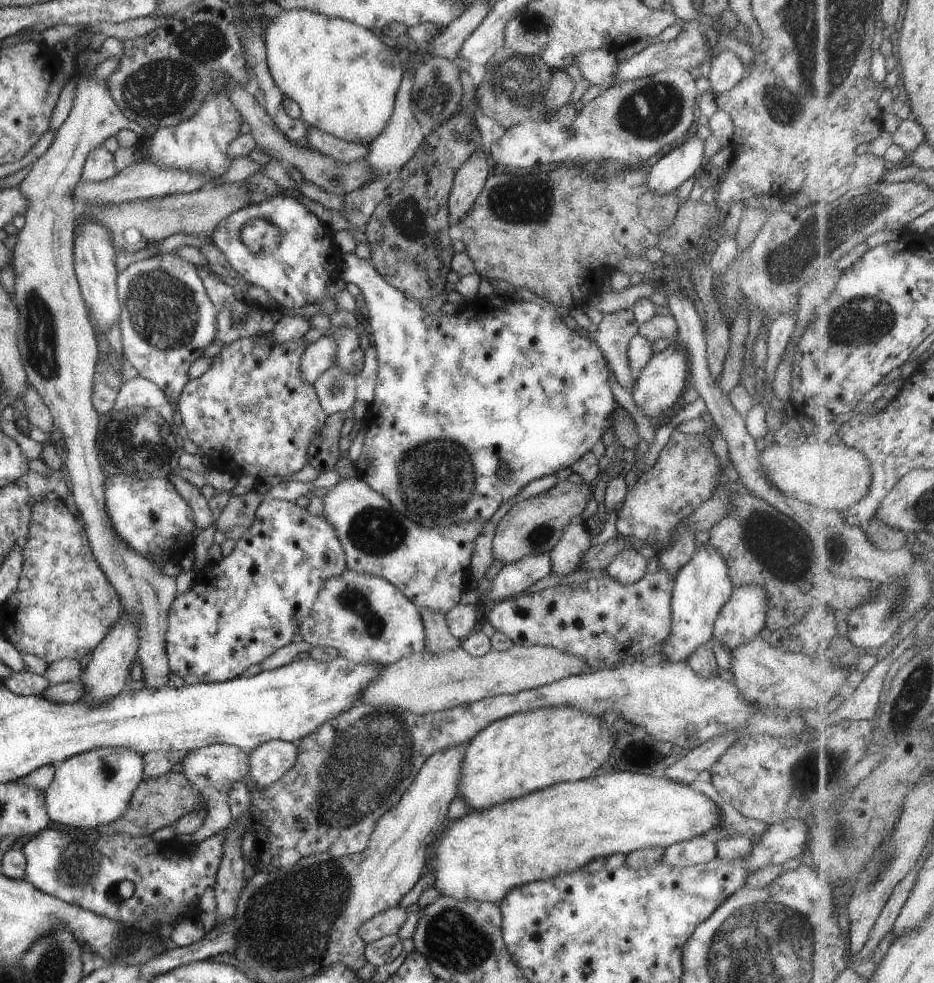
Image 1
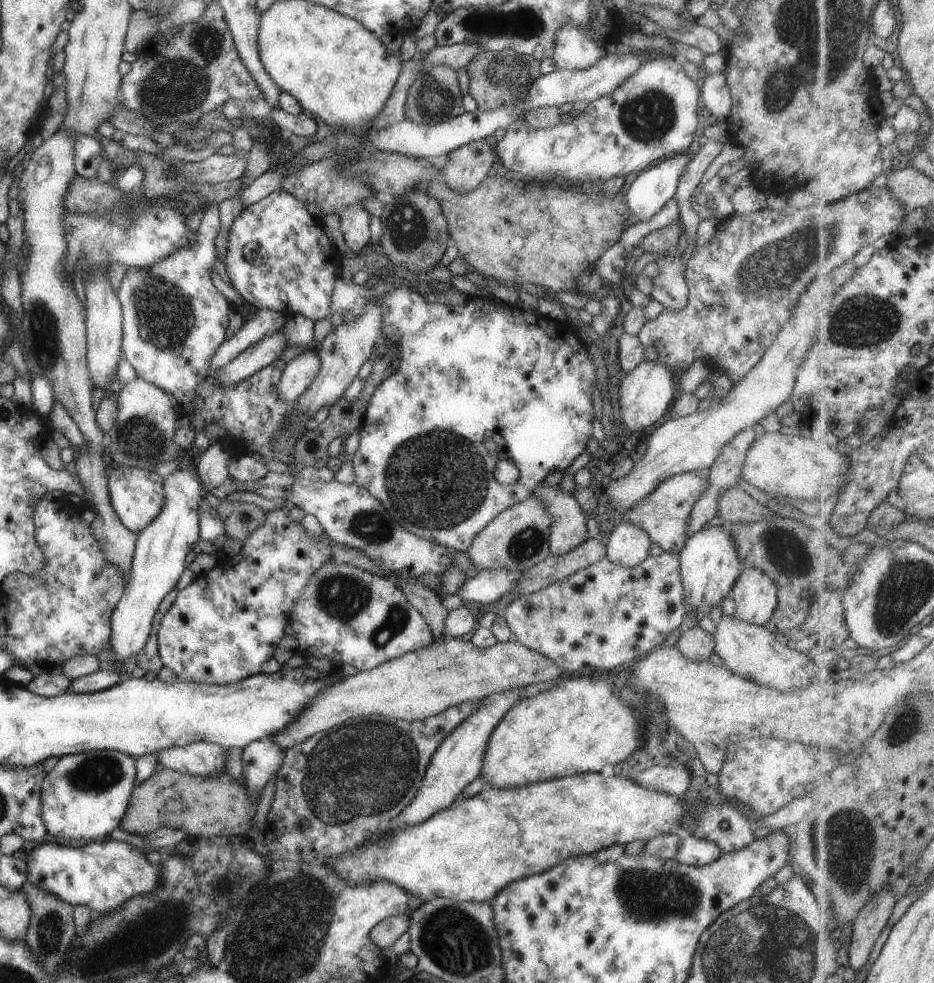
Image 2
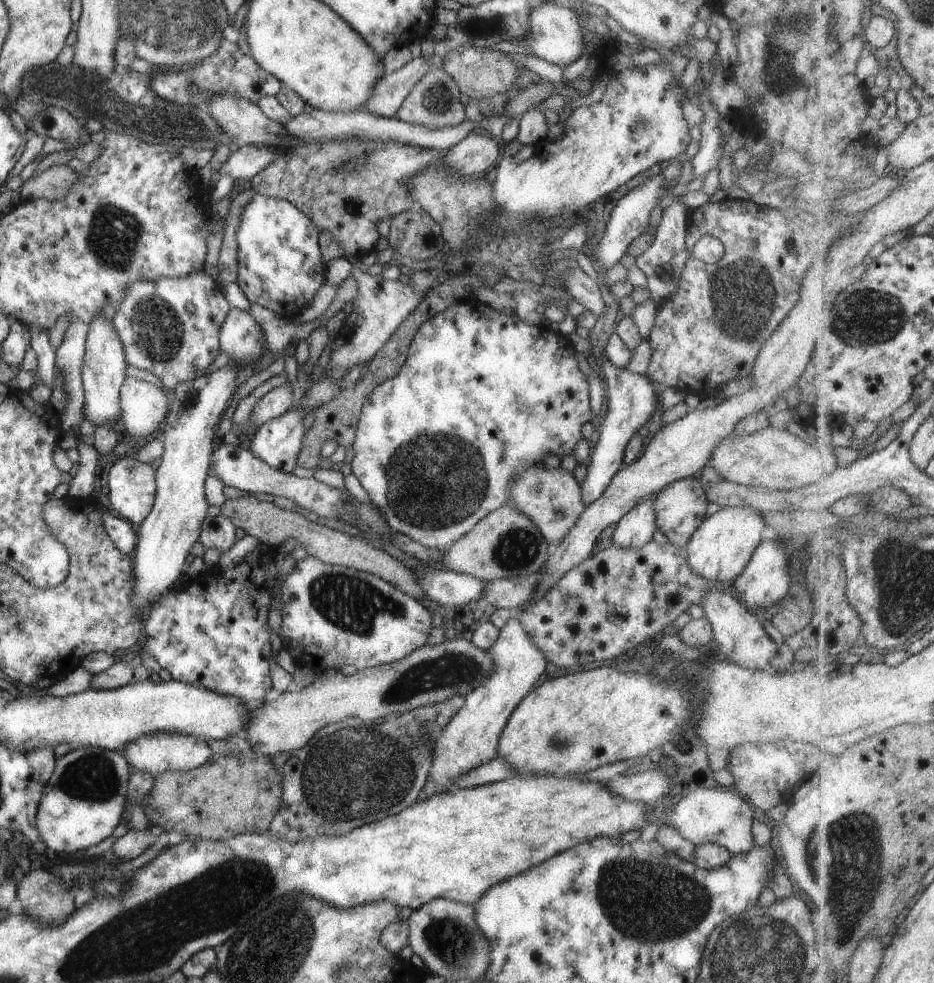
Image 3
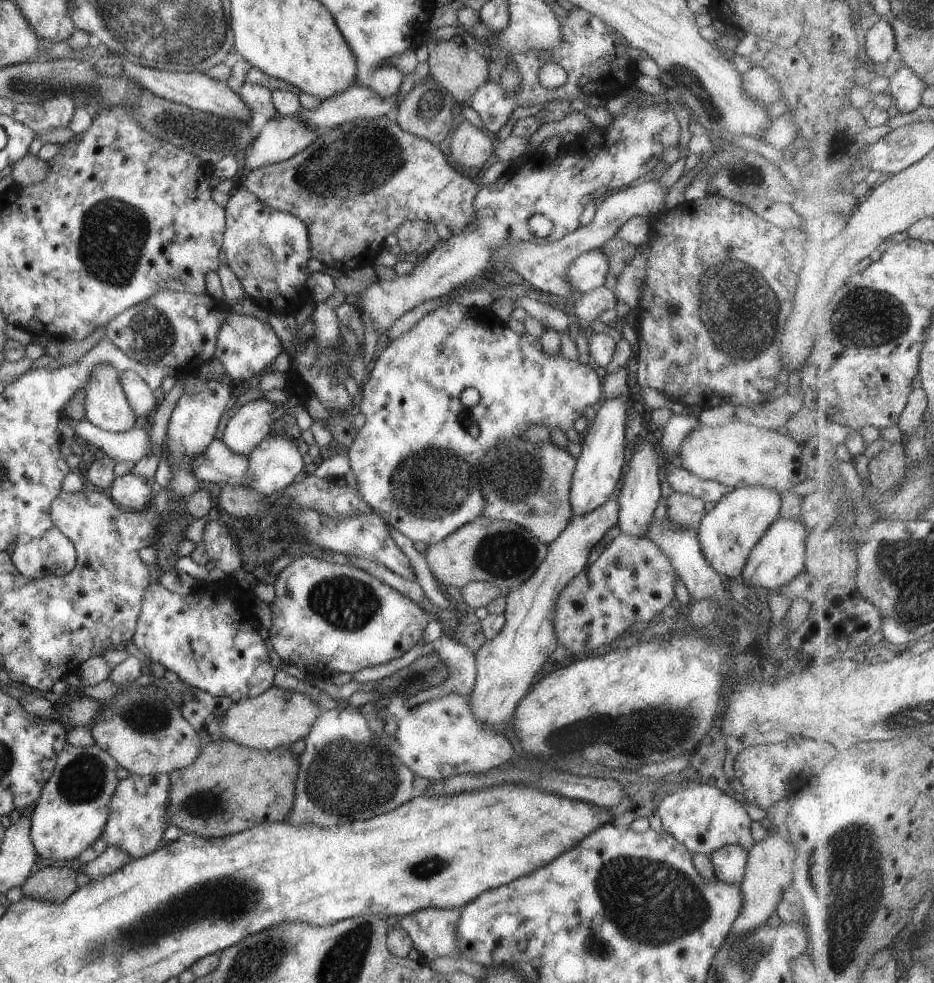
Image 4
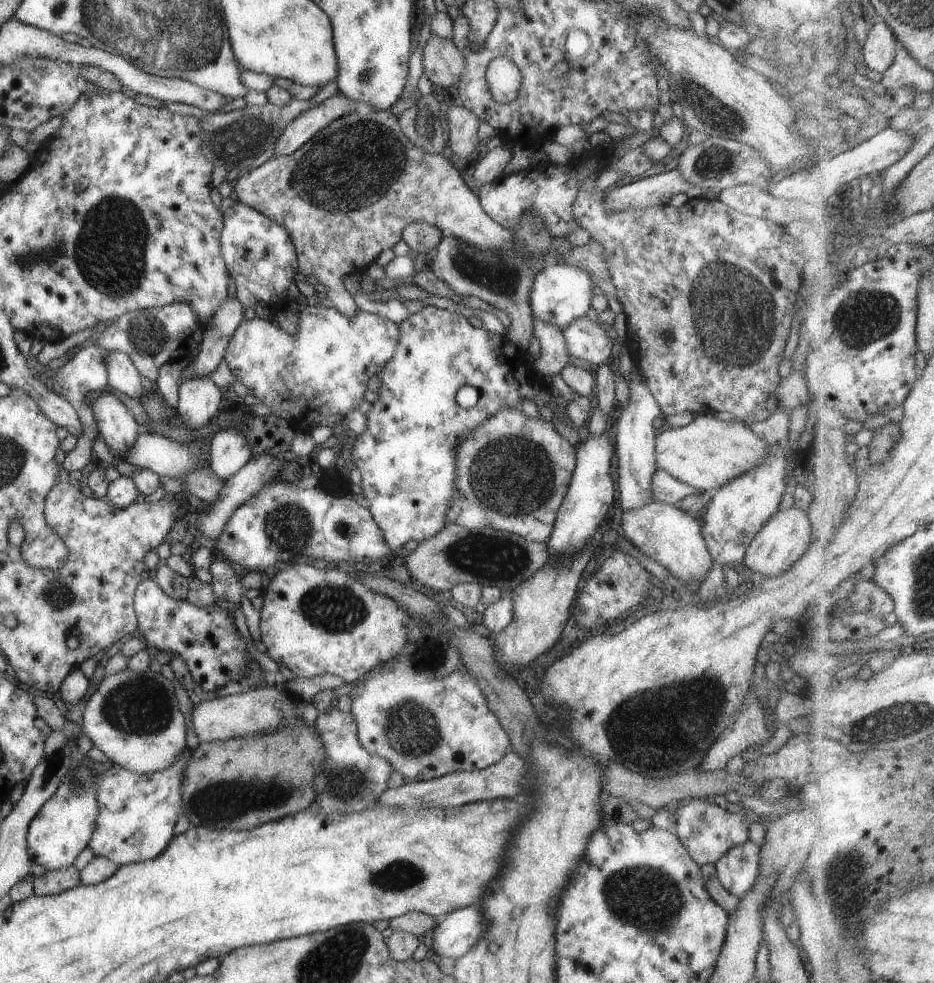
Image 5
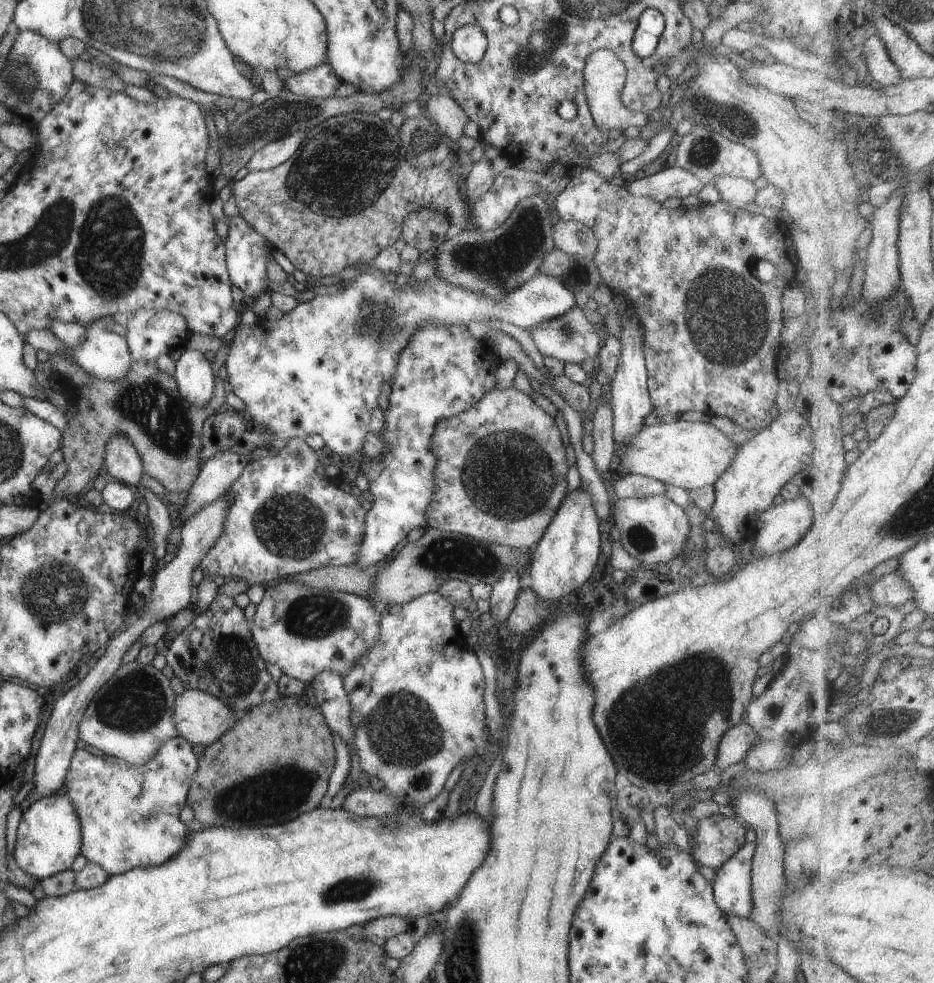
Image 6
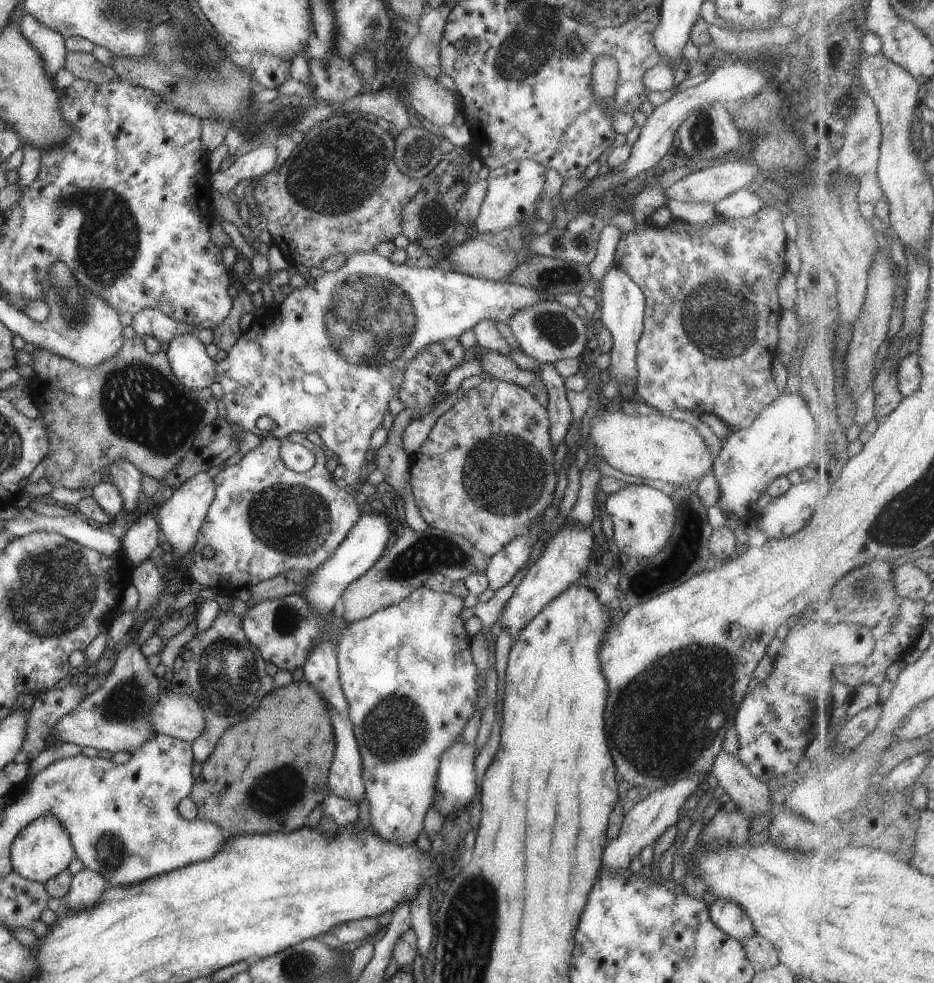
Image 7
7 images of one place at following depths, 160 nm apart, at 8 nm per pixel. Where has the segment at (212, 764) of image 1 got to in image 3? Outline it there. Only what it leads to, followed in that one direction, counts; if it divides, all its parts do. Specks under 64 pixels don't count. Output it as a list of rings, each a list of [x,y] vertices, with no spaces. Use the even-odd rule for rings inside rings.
[[[151,733],[140,736],[136,741],[127,743],[121,753],[124,754],[129,766],[139,771],[153,772],[155,775],[164,773],[166,770],[194,769],[201,766],[213,754],[204,739],[175,733]]]

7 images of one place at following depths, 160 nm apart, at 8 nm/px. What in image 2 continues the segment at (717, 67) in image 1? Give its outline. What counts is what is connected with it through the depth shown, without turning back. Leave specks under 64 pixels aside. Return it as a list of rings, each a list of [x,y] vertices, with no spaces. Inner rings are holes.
[[[725,70],[709,74],[703,78],[703,84],[700,88],[700,100],[700,107],[705,107],[708,113],[715,117],[716,121],[713,124],[725,121],[731,104]]]

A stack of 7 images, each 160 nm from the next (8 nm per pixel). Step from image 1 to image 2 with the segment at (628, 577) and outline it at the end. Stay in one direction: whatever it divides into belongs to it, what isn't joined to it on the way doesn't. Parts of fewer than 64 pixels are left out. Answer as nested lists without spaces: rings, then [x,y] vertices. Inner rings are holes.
[[[619,522],[606,543],[606,559],[616,565],[634,567],[648,555],[650,540],[638,526]]]

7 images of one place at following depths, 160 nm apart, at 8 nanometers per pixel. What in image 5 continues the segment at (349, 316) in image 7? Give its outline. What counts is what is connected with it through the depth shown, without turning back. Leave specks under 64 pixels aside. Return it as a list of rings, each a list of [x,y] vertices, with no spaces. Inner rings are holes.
[[[553,263],[534,274],[530,290],[529,306],[532,320],[539,319],[559,328],[569,326],[575,319],[586,316],[592,297],[589,273],[581,267],[565,263]],[[306,305],[298,314],[297,331],[295,334],[293,334],[293,336],[290,336],[289,334],[286,334],[280,330],[274,330],[273,327],[268,323],[267,319],[254,317],[253,319],[245,320],[242,318],[235,327],[229,342],[226,344],[222,357],[236,380],[247,386],[249,389],[249,394],[252,394],[261,400],[261,402],[263,402],[262,404],[271,406],[273,409],[273,415],[277,415],[283,420],[287,421],[295,433],[309,433],[311,428],[315,427],[316,424],[330,427],[332,433],[341,433],[341,430],[345,428],[340,423],[340,418],[344,414],[347,414],[347,411],[352,411],[353,409],[358,408],[357,406],[359,402],[363,400],[363,391],[367,389],[365,382],[367,382],[369,376],[375,376],[376,372],[387,362],[387,360],[389,360],[389,357],[395,350],[398,336],[399,329],[397,323],[393,323],[392,321],[386,319],[383,320],[383,318],[374,313],[366,313],[365,311],[360,311],[357,308],[356,313],[350,319],[348,319],[334,308]]]

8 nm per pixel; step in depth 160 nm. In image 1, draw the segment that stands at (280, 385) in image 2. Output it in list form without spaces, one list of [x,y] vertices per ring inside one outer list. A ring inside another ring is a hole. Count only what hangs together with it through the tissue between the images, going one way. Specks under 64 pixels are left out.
[[[325,331],[323,336],[316,341],[308,344],[298,366],[301,378],[312,384],[319,374],[334,364],[336,348],[336,340],[328,331]]]

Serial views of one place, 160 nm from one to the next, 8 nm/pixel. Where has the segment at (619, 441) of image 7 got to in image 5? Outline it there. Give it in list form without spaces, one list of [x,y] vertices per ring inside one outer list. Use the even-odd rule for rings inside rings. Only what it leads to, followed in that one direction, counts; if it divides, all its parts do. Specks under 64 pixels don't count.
[[[713,414],[697,415],[682,427],[664,425],[655,436],[656,470],[663,469],[677,480],[705,492],[714,492],[747,469],[759,465],[770,446],[763,438],[755,436],[750,425],[737,420],[722,421]]]

